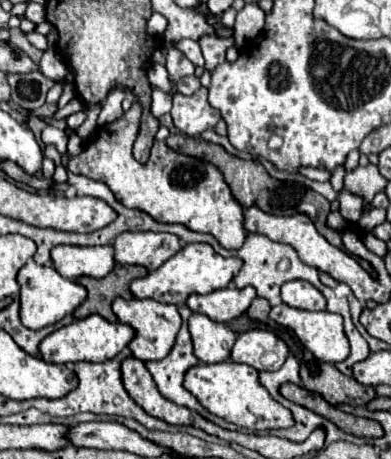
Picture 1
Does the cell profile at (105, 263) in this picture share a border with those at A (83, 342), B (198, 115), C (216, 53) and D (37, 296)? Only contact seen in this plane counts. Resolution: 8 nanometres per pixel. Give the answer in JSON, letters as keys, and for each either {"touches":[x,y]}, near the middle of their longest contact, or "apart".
{"A":"apart","B":"apart","C":"apart","D":{"touches":[60,274]}}

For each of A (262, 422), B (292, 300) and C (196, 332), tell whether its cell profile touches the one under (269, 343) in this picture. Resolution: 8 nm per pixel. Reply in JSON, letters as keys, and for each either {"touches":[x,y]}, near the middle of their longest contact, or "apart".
{"A":{"touches":[244,364]},"B":"apart","C":{"touches":[232,347]}}

